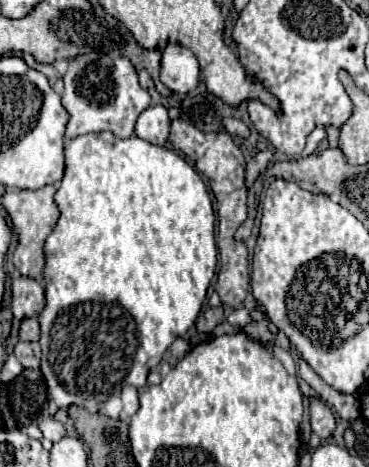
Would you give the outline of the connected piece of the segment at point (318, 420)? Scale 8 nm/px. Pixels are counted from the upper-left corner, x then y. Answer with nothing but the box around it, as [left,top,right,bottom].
[311,400,335,438]

